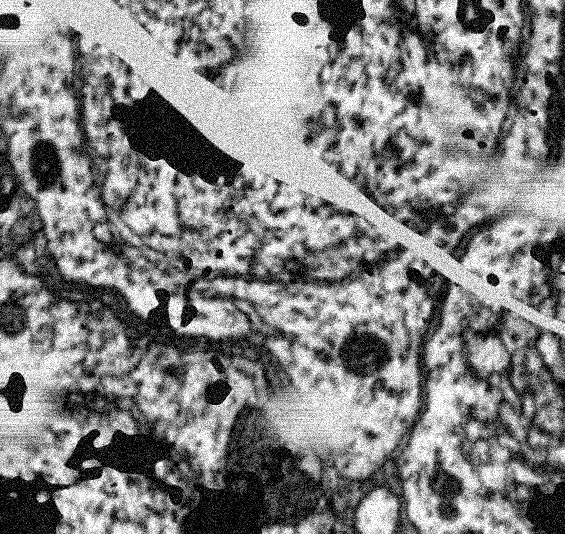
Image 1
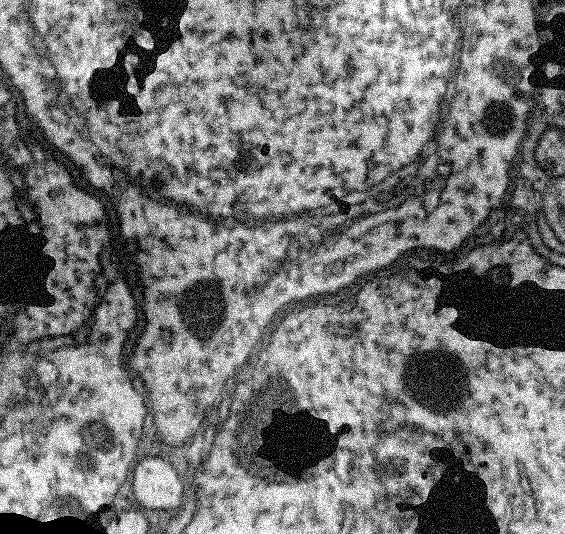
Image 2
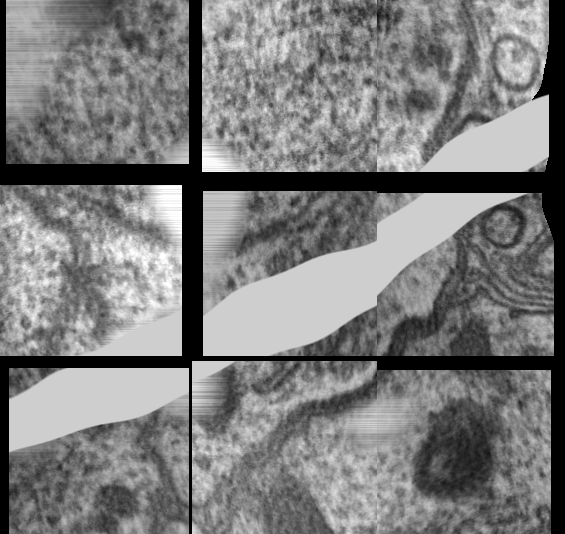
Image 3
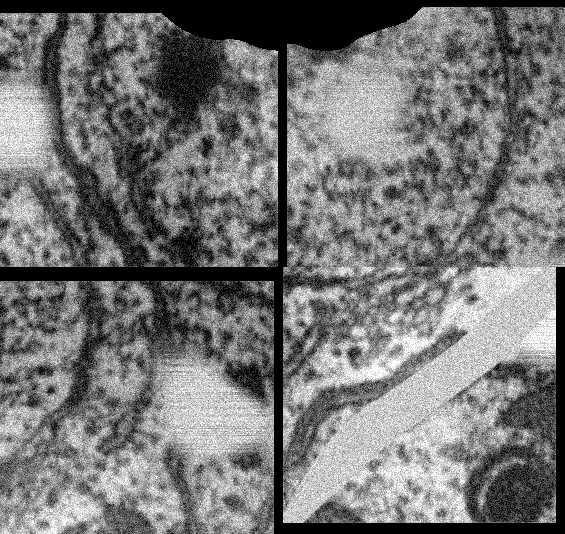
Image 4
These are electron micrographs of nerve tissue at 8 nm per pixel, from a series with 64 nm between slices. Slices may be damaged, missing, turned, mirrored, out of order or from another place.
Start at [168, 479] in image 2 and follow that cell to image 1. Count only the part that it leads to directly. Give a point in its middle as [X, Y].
[377, 515]

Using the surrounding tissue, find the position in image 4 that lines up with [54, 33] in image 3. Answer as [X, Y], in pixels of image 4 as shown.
[158, 111]

